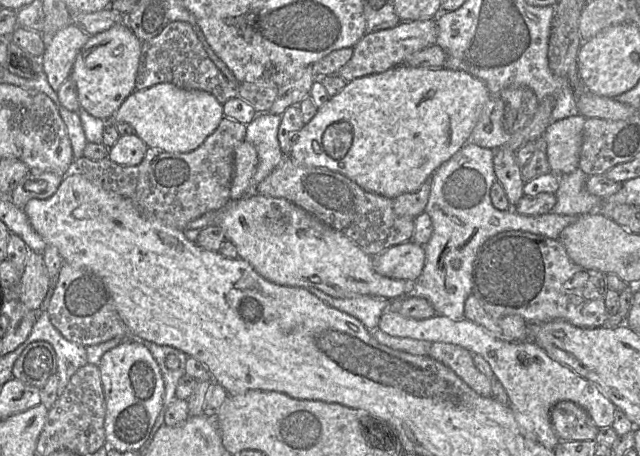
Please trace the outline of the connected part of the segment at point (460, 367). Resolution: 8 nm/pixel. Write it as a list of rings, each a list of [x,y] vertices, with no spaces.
[[[379,328],[371,332],[379,344],[411,355],[430,357],[450,368],[478,395],[492,397],[490,379],[476,368],[473,354],[467,349],[450,343],[394,337]]]

